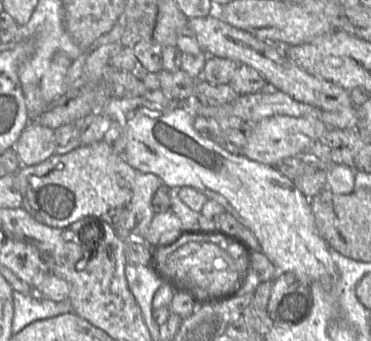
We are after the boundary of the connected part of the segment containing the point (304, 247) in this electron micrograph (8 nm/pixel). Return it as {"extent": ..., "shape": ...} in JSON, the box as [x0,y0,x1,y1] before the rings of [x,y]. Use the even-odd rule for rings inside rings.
{"extent":[103,97,338,289],"shape":[[[143,97],[130,99],[111,98],[103,112],[117,122],[126,137],[123,159],[133,168],[157,175],[164,185],[171,189],[192,187],[208,199],[221,204],[242,225],[247,227],[258,240],[261,252],[276,266],[279,272],[293,273],[301,282],[310,284],[320,281],[325,289],[330,289],[338,276],[329,247],[319,235],[314,215],[308,199],[287,177],[275,167],[252,161],[242,154],[231,154],[213,141],[201,136],[194,128],[195,115],[186,108],[186,102],[163,107]]]}

